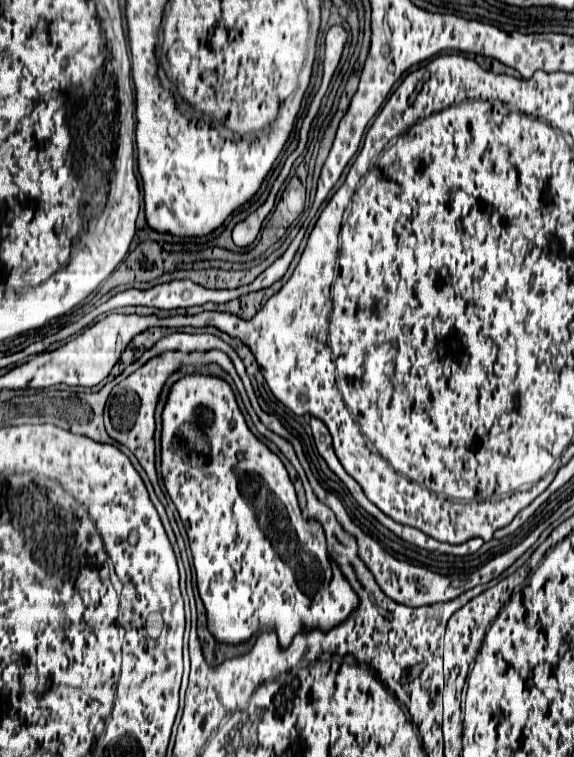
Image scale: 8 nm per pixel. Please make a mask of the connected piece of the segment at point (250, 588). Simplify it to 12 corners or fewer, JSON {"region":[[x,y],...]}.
{"region":[[217,377],[161,473],[209,631],[329,631],[357,595]]}

